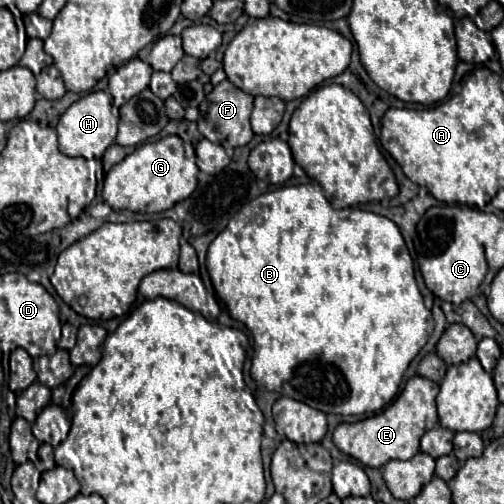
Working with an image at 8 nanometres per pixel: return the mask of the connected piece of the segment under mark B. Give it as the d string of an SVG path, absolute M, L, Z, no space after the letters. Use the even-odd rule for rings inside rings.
M317 182L295 186L279 186L271 192L257 196L255 200L247 202L227 224L227 228L211 242L207 250L207 270L213 282L213 288L222 302L227 304L231 318L243 322L249 332L253 334L253 366L251 376L257 384L265 386L267 390L275 390L279 394L287 394L293 400L305 402L311 408L317 408L325 414L365 414L365 412L379 412L399 392L403 374L409 362L419 354L425 346L427 338L433 331L431 311L423 306L423 296L417 288L413 260L407 252L403 236L395 222L385 216L365 211L356 207L343 209L331 208L327 202L323 188Z

